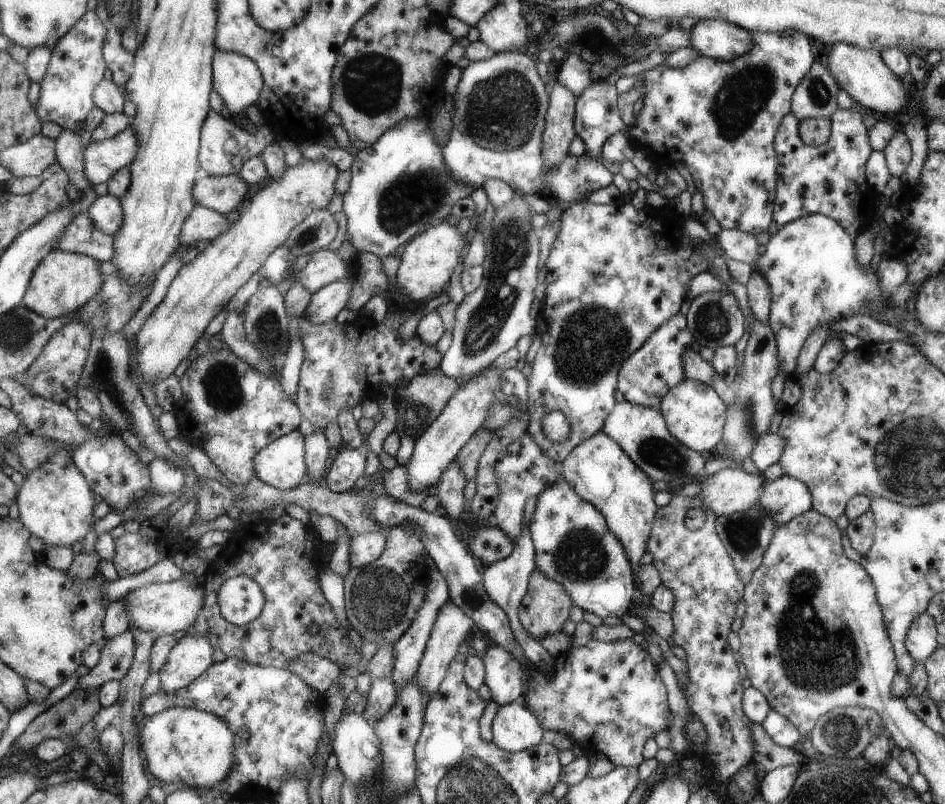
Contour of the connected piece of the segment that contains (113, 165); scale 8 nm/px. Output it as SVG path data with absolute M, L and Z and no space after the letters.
M132 124L113 138L92 140L84 150L85 174L90 184L108 182L117 170L133 162L136 156L136 140Z

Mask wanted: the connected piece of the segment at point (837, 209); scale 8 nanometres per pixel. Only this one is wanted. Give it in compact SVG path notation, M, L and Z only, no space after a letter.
M836 108L829 116L830 134L824 144L817 147L806 146L797 135L798 118L791 112L785 115L773 139L773 148L778 163L776 164L777 182L774 194L773 220L783 226L803 215L819 213L836 221L848 234L855 234L859 230L869 228L874 220L873 191L865 178L864 166L868 156L872 154L872 147L867 144L868 130L861 124L861 116L853 109Z

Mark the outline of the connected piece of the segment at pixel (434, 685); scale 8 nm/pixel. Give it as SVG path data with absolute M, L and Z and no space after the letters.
M449 599L439 607L422 657L418 662L418 667L414 674L416 687L429 699L438 691L438 686L445 676L448 664L453 660L455 653L457 653L457 646L461 641L465 640L466 634L473 633L474 631L475 626L471 618L453 601Z

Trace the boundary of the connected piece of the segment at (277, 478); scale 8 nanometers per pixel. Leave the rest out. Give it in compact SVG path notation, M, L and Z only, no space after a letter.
M297 429L281 435L253 458L255 476L273 488L286 491L299 484L307 468L304 437Z

